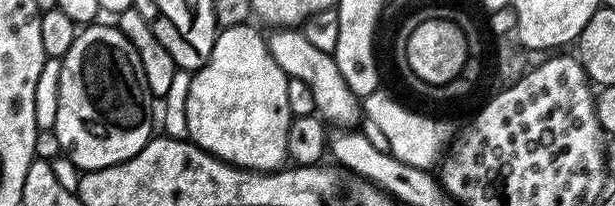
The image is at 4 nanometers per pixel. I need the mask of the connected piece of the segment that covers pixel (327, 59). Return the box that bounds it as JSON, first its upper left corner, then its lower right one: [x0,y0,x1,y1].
[266,27,361,131]

